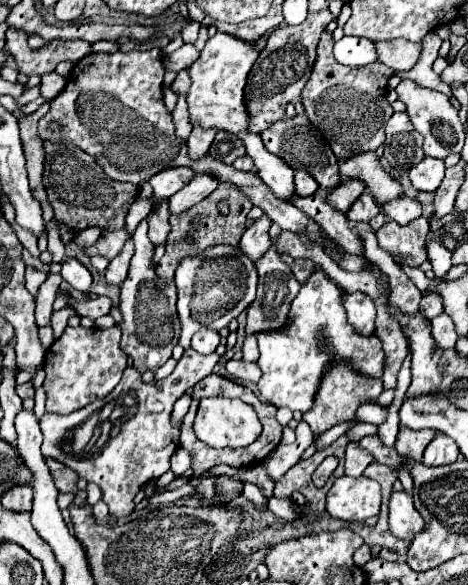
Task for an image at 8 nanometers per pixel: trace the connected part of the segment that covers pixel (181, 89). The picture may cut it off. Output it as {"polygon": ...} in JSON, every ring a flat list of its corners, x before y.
{"polygon":[[179,71,175,81,171,83,171,91,177,93,177,95,187,95,187,89,191,87,191,77,189,77,189,71]]}

